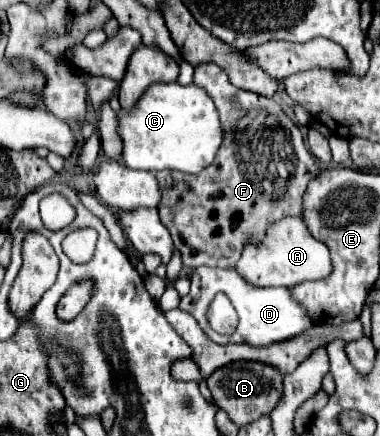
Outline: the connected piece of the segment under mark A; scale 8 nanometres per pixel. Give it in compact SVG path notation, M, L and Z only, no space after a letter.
M284 218L278 224L270 226L268 236L262 244L248 244L244 248L242 258L236 264L236 270L246 282L254 286L292 288L308 280L324 280L326 276L330 276L330 270L334 268L330 250L324 246L324 242L316 240L300 218Z

